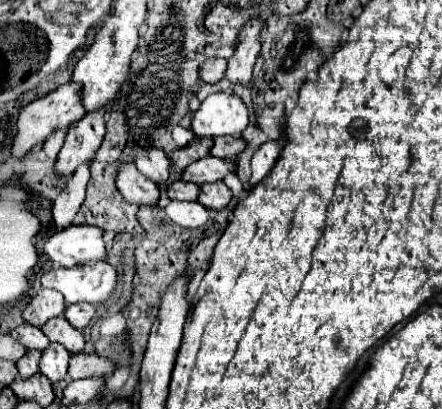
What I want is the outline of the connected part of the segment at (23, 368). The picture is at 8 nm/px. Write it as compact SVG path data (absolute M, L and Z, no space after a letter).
M28 351L22 361L16 363L22 379L30 379L40 371L40 351Z

